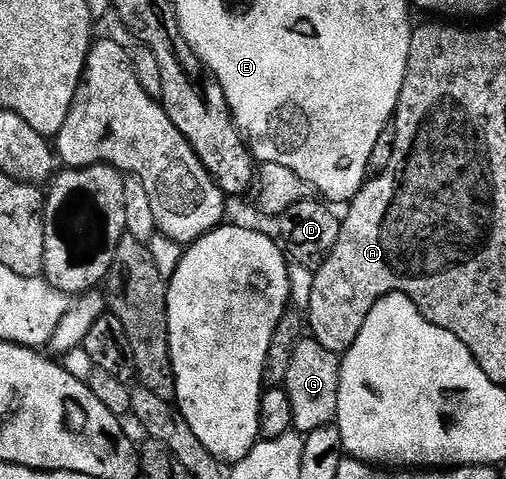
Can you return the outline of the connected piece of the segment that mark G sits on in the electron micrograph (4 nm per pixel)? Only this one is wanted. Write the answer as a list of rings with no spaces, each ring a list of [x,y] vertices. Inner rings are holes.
[[[301,338],[298,348],[294,348],[294,357],[290,359],[290,372],[282,389],[290,396],[290,405],[294,408],[293,427],[301,435],[307,436],[323,426],[331,426],[338,412],[338,388],[340,387],[341,355],[322,348],[315,338]]]

